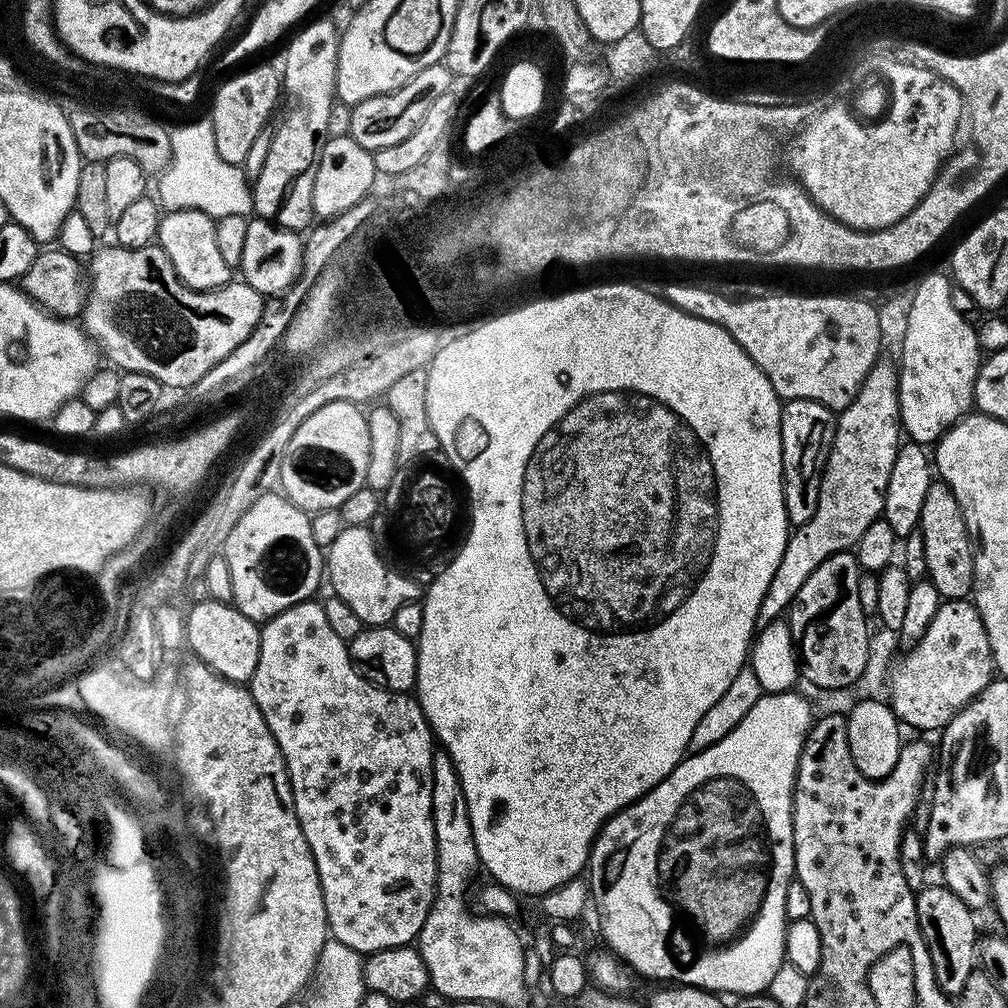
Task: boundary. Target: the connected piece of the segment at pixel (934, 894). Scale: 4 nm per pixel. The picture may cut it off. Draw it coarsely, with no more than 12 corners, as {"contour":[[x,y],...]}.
{"contour":[[943,883],[916,893],[938,987],[960,997],[978,964],[973,909]]}

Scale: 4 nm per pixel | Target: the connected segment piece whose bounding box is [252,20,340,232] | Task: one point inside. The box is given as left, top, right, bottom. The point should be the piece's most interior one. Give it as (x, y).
(283, 193)

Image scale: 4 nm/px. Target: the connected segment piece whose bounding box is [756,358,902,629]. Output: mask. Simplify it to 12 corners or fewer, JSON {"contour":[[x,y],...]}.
{"contour":[[881,358],[839,413],[818,510],[789,535],[757,629],[882,516],[901,443]]}

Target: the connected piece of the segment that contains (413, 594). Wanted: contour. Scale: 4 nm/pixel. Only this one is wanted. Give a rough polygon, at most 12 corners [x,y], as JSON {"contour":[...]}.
{"contour":[[344,526],[326,580],[366,626],[422,588],[384,565],[371,527]]}

